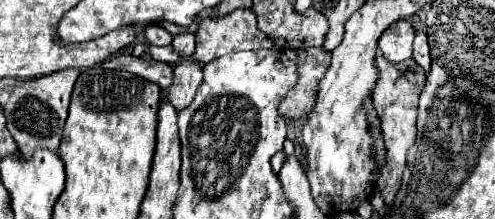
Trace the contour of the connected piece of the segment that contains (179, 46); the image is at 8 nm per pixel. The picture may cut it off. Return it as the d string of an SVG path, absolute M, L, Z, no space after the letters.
M187 32L177 34L177 36L174 36L171 45L180 57L188 58L191 56L191 52L195 50L195 36L187 34Z

